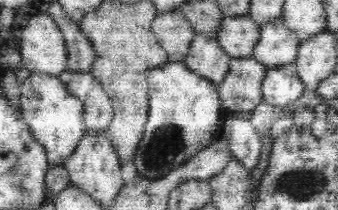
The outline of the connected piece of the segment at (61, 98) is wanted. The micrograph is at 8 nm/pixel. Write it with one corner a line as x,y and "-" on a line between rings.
32,73
24,80
20,90
21,116
24,123
46,151
49,166
63,166
64,161
70,158
82,136
87,132
83,103
68,93
58,75

